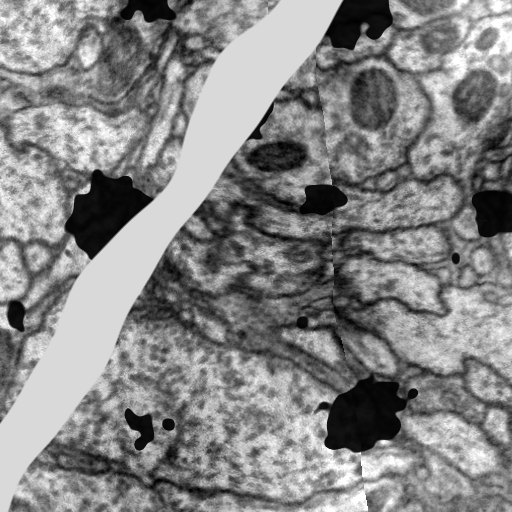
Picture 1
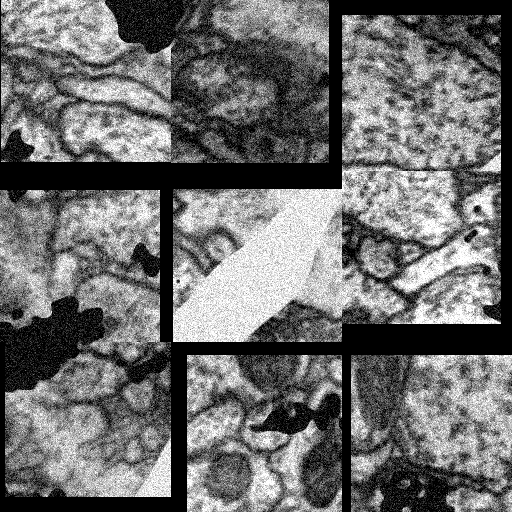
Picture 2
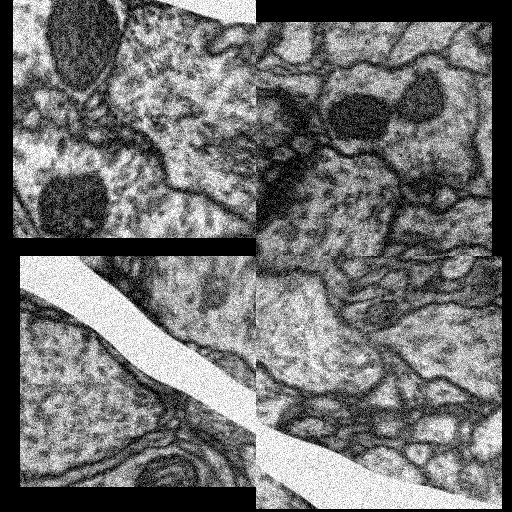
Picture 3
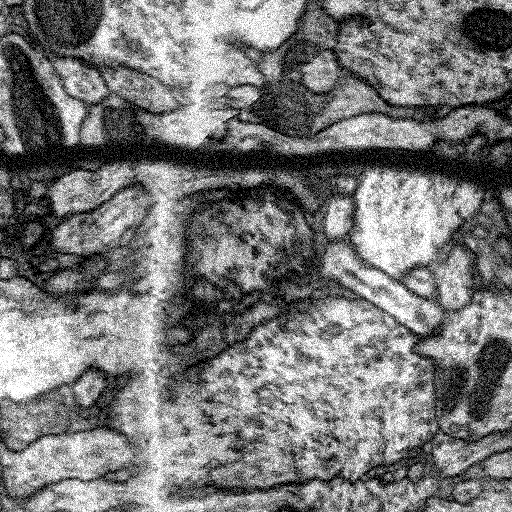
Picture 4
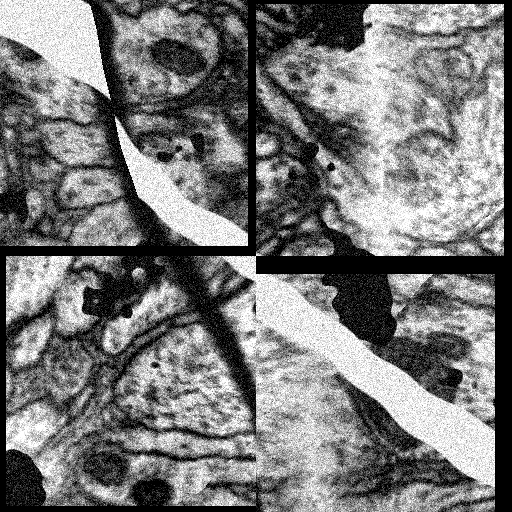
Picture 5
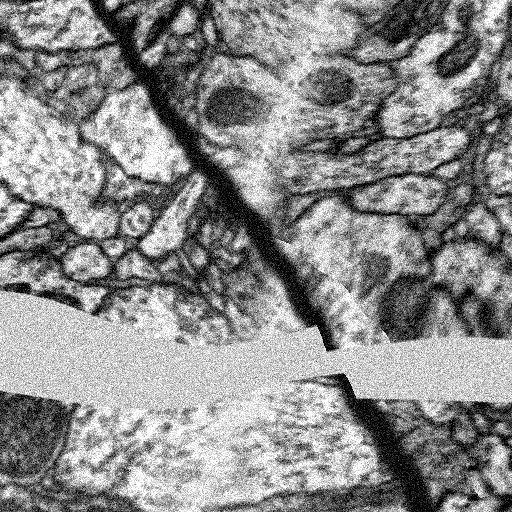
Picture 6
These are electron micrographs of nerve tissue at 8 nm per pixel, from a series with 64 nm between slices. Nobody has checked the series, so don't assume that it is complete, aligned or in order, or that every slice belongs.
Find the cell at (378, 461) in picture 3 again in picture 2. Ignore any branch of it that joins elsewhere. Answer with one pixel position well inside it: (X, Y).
(375, 257)

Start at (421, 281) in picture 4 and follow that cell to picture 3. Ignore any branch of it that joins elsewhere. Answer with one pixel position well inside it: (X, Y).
(417, 454)

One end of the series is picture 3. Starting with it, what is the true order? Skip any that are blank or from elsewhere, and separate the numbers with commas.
3, 6, 5, 1, 2, 4

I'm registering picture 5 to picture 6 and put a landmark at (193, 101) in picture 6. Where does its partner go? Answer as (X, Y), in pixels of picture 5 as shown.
(218, 55)

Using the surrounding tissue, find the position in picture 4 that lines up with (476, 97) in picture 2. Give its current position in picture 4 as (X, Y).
(179, 414)

